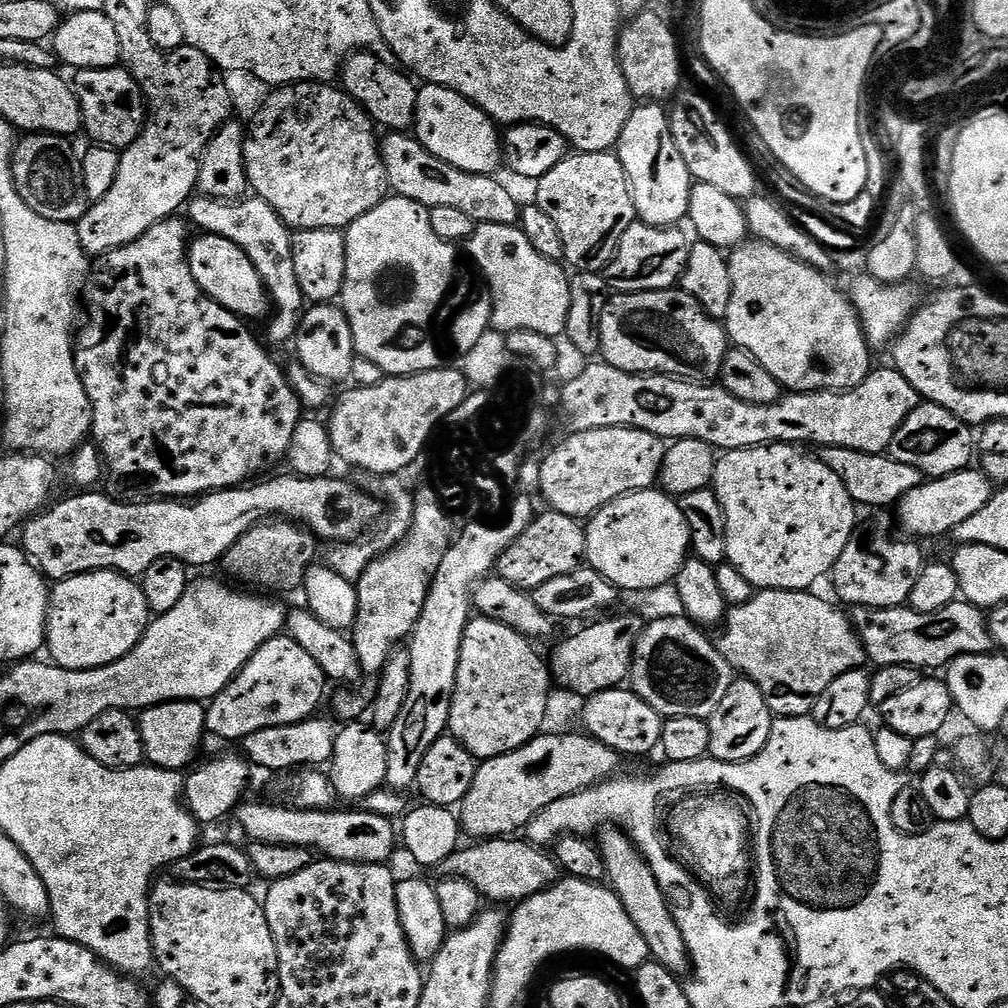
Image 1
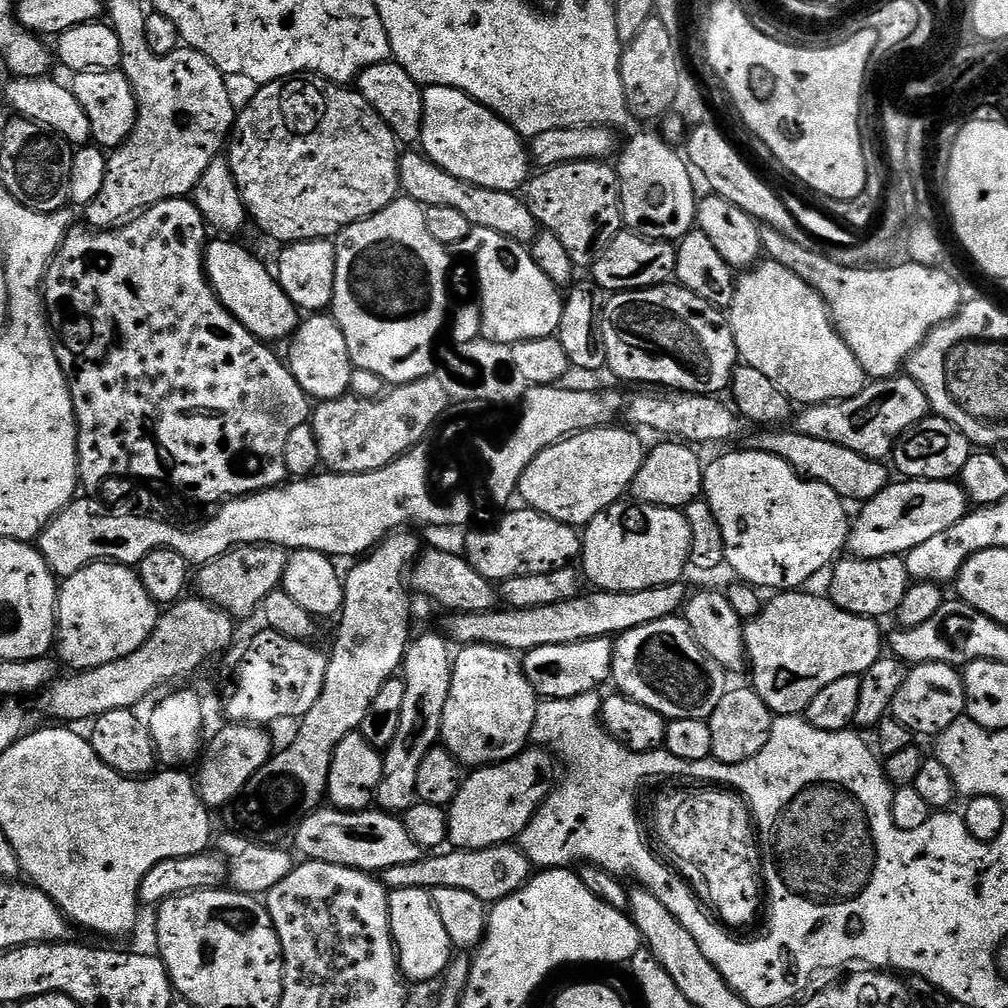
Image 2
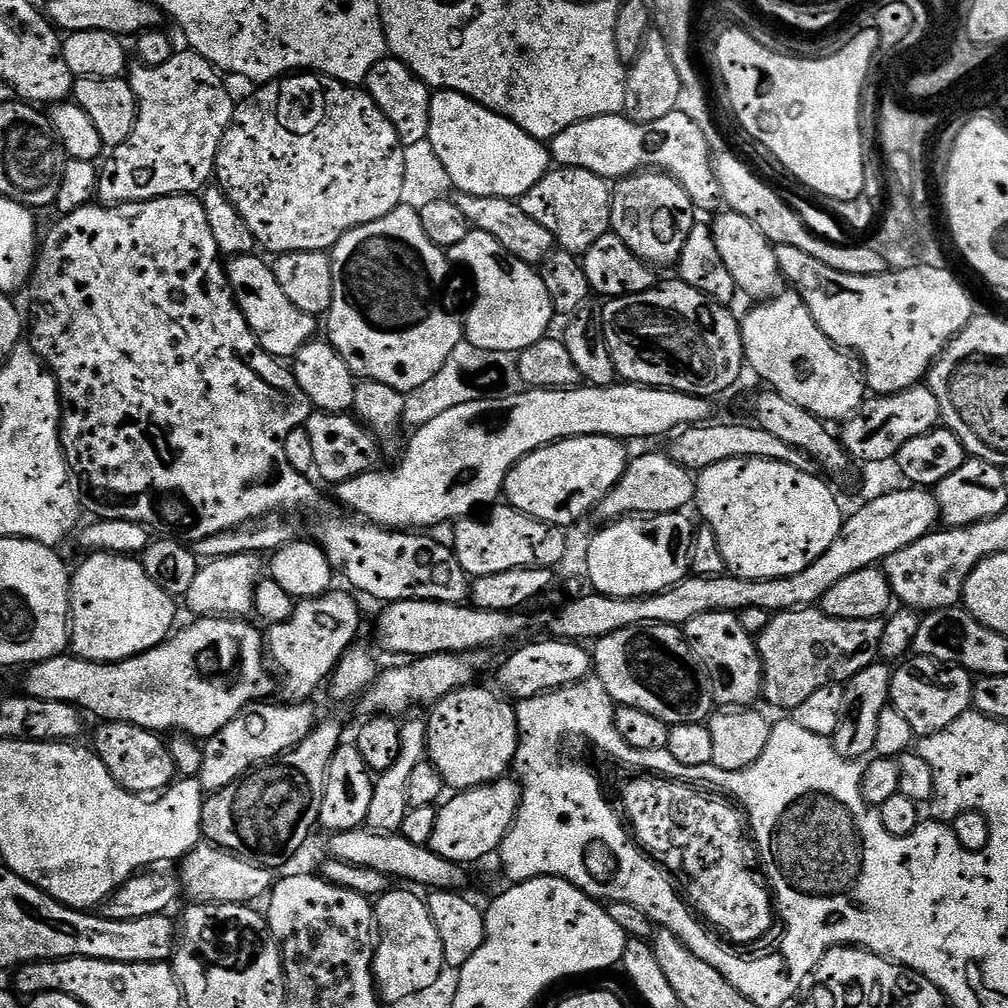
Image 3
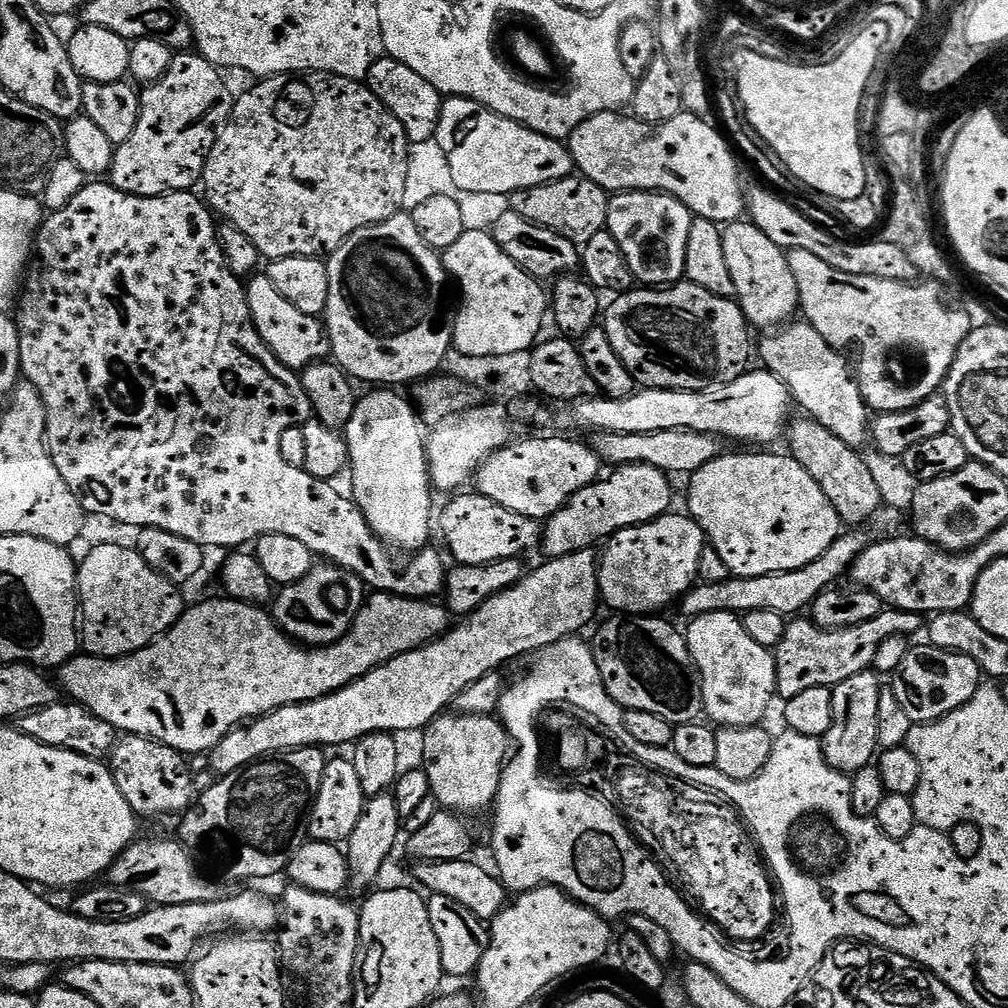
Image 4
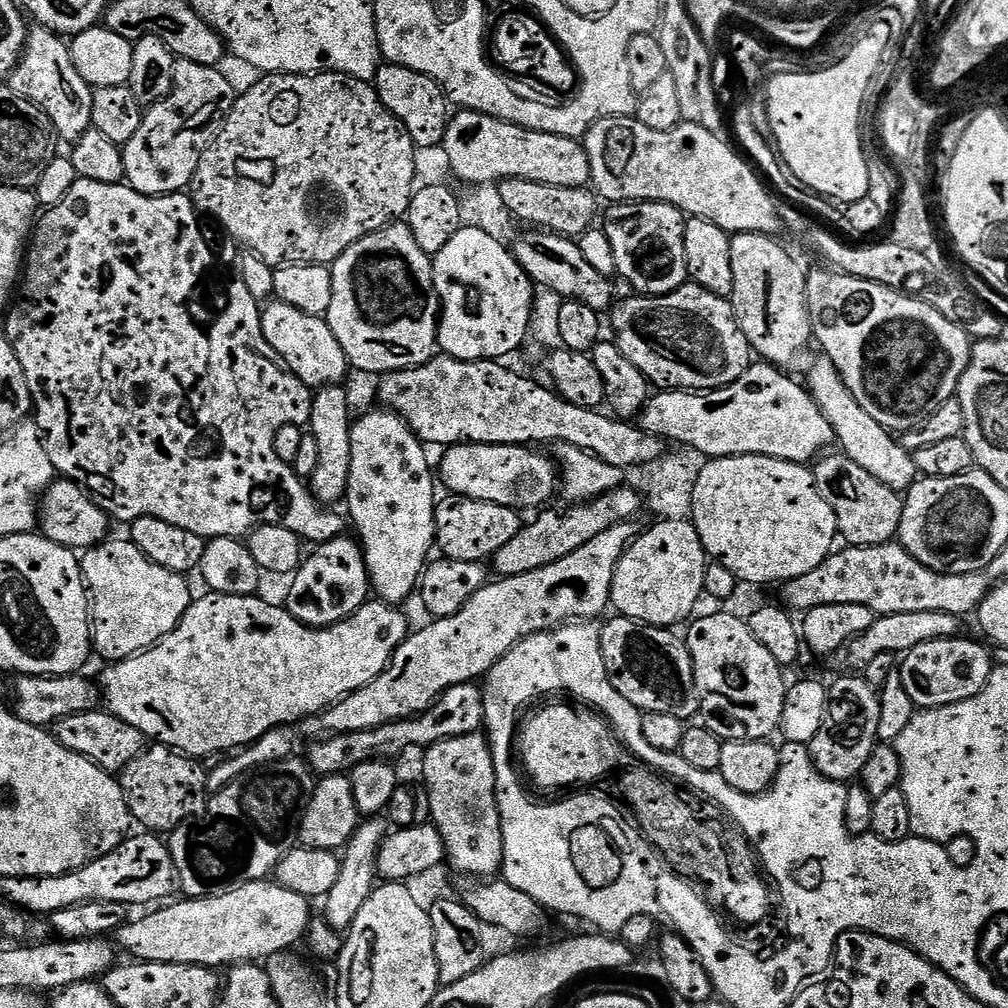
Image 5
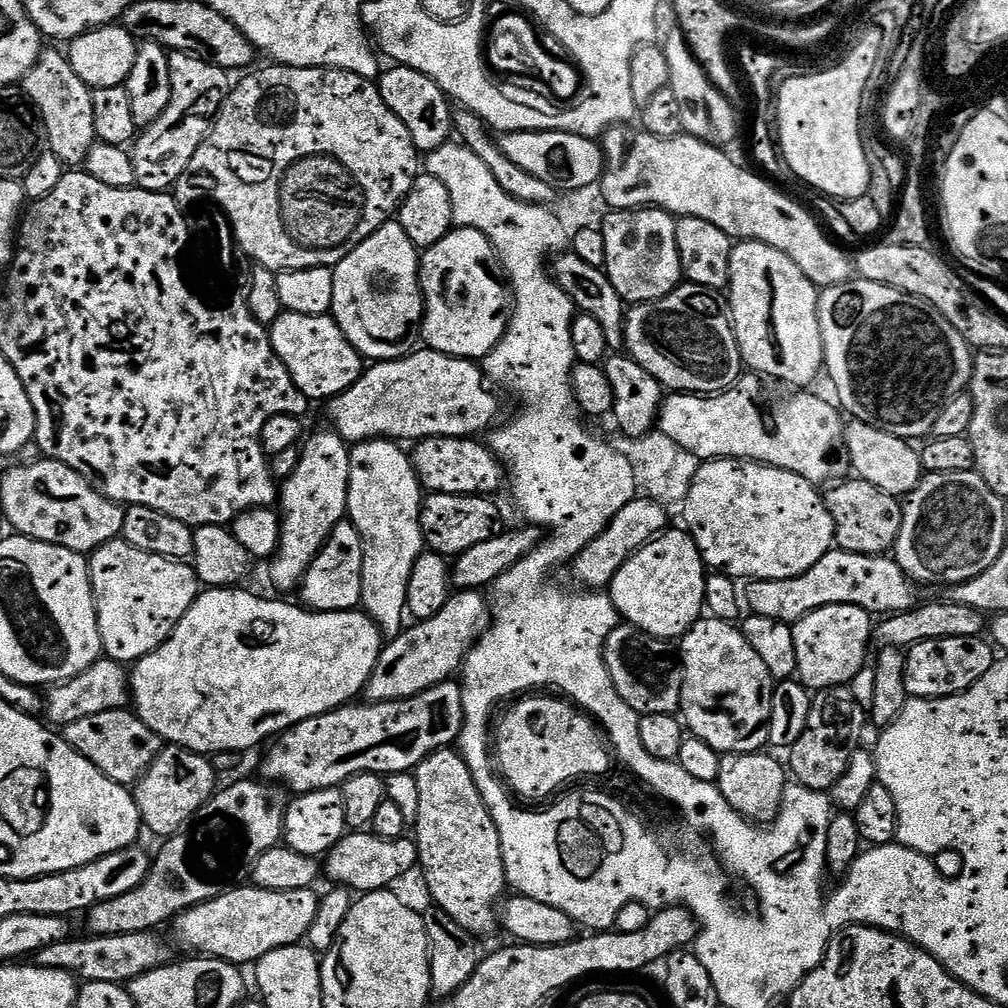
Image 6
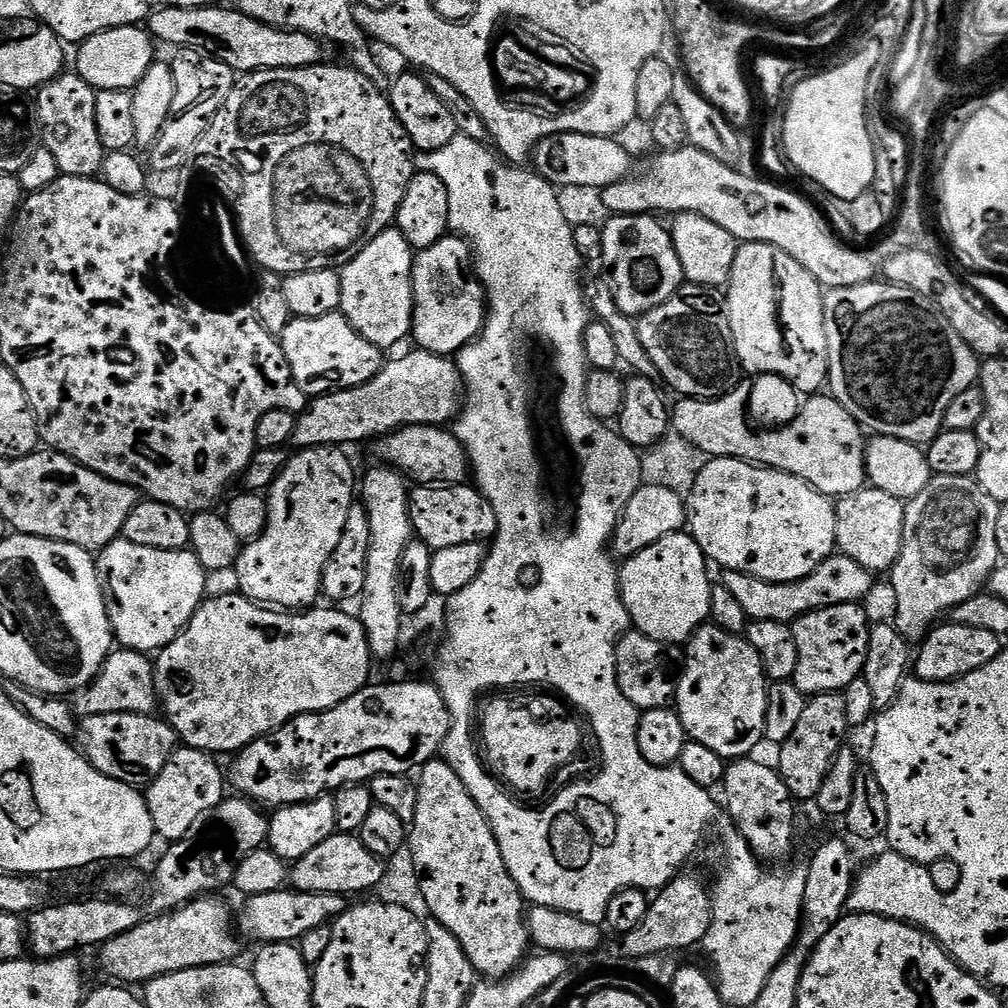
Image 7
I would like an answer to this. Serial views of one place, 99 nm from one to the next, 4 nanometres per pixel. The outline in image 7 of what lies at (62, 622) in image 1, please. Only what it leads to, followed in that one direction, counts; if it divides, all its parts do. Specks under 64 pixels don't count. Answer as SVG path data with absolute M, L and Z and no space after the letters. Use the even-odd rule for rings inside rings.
M117 538L98 552L95 561L106 610L112 623L112 634L119 647L145 654L159 653L161 648L174 642L176 635L187 626L206 599L204 587L210 576L191 550L154 550L150 546L134 546L134 542Z

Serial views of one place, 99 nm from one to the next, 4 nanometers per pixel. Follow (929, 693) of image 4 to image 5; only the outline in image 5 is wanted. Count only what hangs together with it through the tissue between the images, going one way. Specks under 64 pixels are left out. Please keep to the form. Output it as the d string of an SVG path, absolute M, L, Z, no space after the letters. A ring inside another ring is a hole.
M953 638L951 640L935 640L922 642L922 646L914 646L914 650L903 653L898 671L902 678L902 686L906 686L906 694L910 694L910 702L917 709L941 708L954 702L962 702L966 698L974 698L986 686L994 667L994 656L991 651L979 648L972 640Z

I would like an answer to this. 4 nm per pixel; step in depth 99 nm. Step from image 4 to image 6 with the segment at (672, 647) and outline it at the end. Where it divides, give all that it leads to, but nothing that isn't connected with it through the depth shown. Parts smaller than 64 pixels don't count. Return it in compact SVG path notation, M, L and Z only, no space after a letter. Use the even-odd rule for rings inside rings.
M624 622L606 638L604 661L616 692L641 716L670 716L680 712L684 670L677 649L669 641L660 640Z

